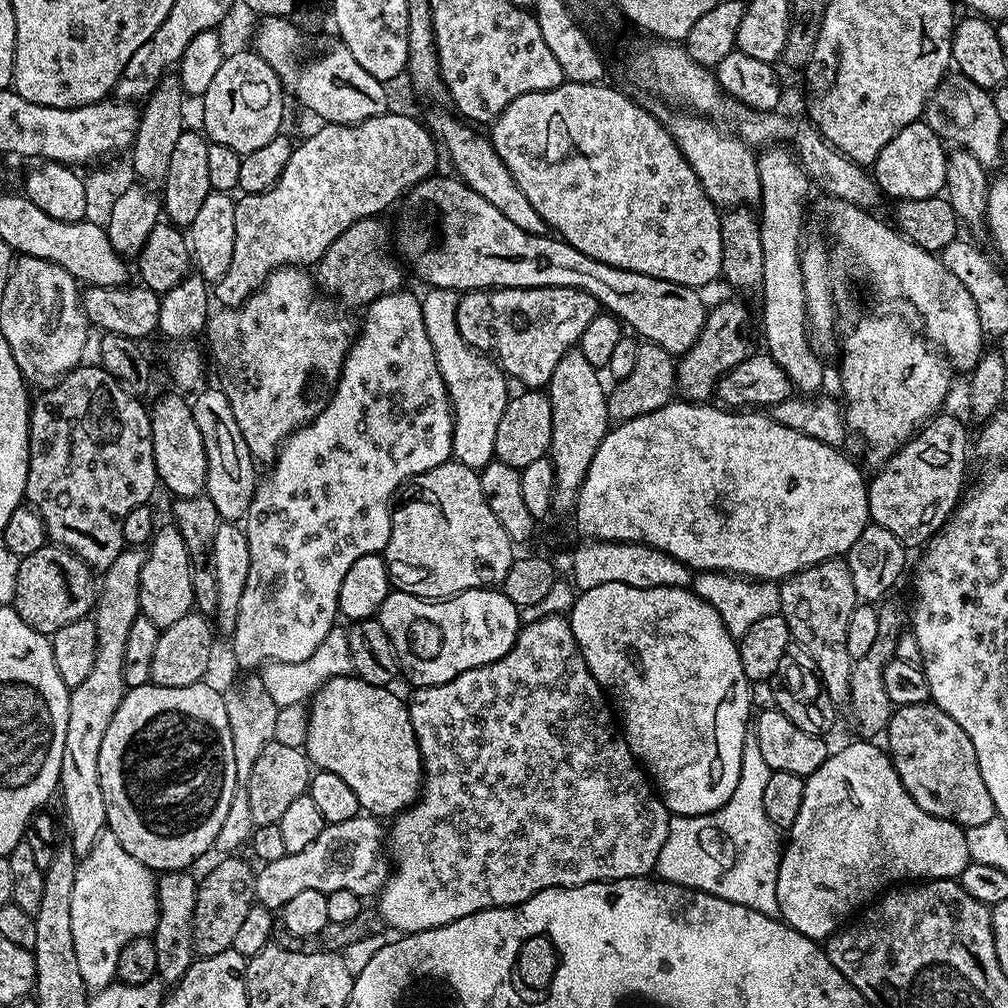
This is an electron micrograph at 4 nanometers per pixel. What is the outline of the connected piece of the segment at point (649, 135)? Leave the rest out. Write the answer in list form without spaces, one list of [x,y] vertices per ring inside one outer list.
[[[565,82],[559,84],[554,90],[545,92],[531,92],[522,94],[502,110],[502,114],[490,125],[490,139],[494,150],[498,150],[498,158],[506,162],[506,170],[514,174],[514,182],[530,198],[530,206],[538,210],[545,225],[559,239],[565,240],[574,250],[582,250],[590,258],[598,262],[606,262],[615,268],[630,270],[638,274],[646,274],[654,278],[662,278],[666,282],[681,284],[687,288],[703,289],[703,284],[711,280],[719,281],[722,276],[722,230],[720,229],[721,213],[717,205],[702,190],[690,162],[682,154],[682,150],[674,142],[674,138],[668,133],[667,127],[660,124],[640,104],[635,104],[624,92],[611,88],[608,82],[598,84],[583,84],[582,82]]]

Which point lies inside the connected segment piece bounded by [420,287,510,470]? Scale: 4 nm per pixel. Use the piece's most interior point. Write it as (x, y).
(476, 387)

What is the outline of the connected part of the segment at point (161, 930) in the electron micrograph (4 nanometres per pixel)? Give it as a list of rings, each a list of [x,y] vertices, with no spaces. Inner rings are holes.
[[[188,870],[165,872],[156,881],[156,905],[160,913],[156,919],[156,930],[152,941],[154,950],[158,950],[156,975],[168,986],[176,985],[184,977],[196,956],[192,937],[192,915],[196,905],[198,880],[190,873],[191,871]]]

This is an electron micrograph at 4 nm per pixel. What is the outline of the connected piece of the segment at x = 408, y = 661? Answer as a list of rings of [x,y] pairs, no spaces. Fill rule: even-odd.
[[[495,587],[471,588],[465,592],[459,592],[457,596],[450,596],[442,600],[423,600],[420,596],[406,594],[395,590],[389,591],[386,601],[386,613],[388,622],[386,629],[392,644],[396,649],[396,658],[399,667],[408,671],[408,680],[412,686],[429,688],[435,684],[445,684],[458,674],[466,670],[474,670],[478,666],[492,664],[495,660],[501,660],[514,645],[520,633],[522,623],[520,609],[502,590]]]

